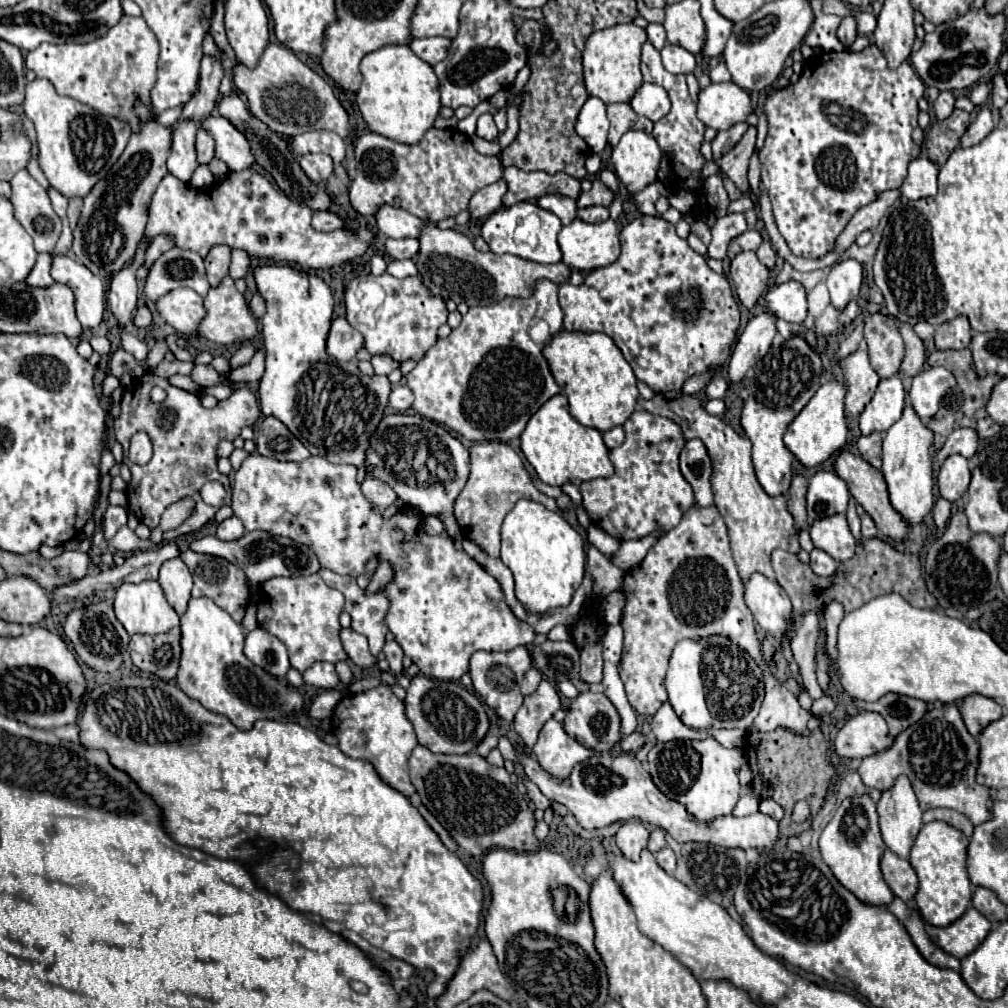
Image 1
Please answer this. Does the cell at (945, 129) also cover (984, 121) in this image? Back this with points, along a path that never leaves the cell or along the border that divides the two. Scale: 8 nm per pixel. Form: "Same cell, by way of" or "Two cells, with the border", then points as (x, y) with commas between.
Two cells, with the border (959, 147), (960, 138), (962, 138), (964, 132), (966, 132), (966, 130), (968, 129), (968, 126), (970, 125), (972, 119), (972, 115)

